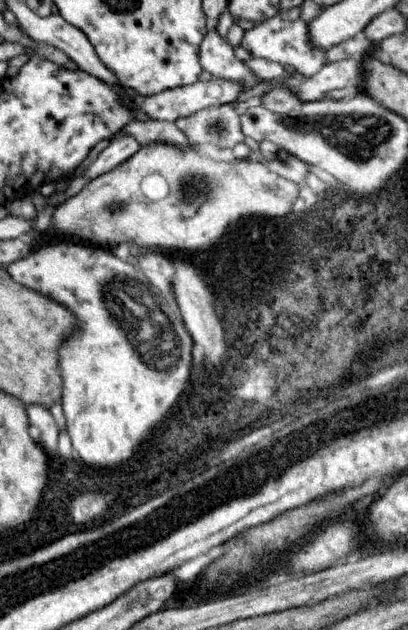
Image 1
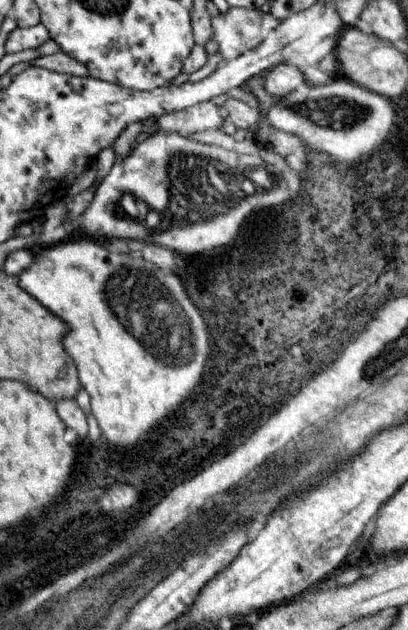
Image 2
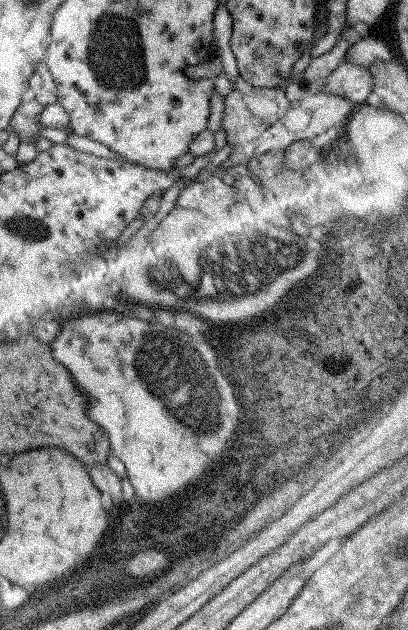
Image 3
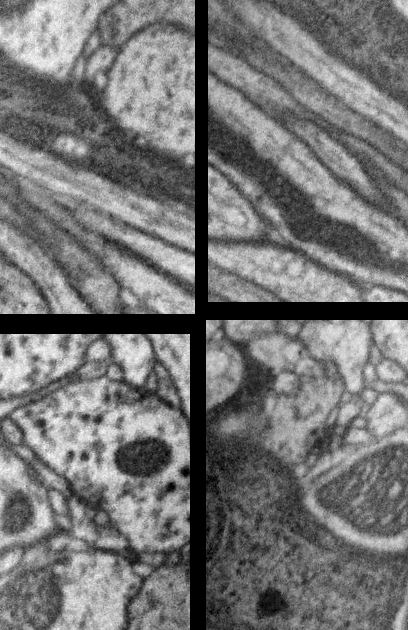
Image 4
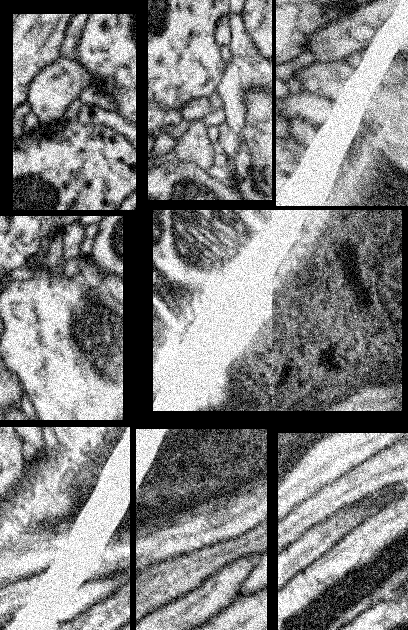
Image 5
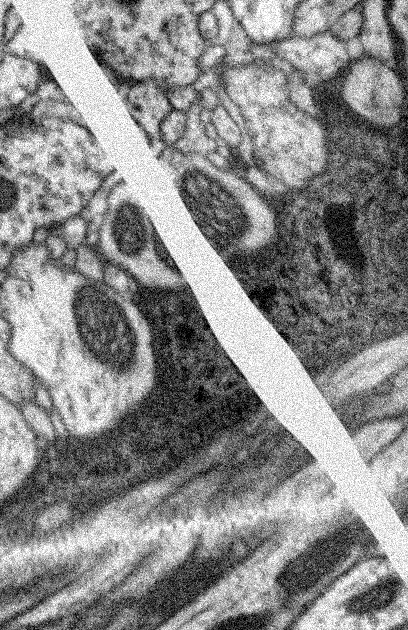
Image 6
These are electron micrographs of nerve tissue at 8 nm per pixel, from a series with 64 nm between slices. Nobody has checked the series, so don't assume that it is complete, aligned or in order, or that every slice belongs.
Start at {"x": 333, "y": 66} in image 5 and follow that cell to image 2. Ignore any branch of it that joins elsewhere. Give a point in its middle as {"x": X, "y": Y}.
{"x": 350, "y": 4}

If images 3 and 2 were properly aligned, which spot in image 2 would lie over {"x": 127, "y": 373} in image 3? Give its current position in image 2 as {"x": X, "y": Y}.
{"x": 94, "y": 300}

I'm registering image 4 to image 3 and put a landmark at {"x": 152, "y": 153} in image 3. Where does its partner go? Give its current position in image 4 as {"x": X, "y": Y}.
{"x": 12, "y": 390}

